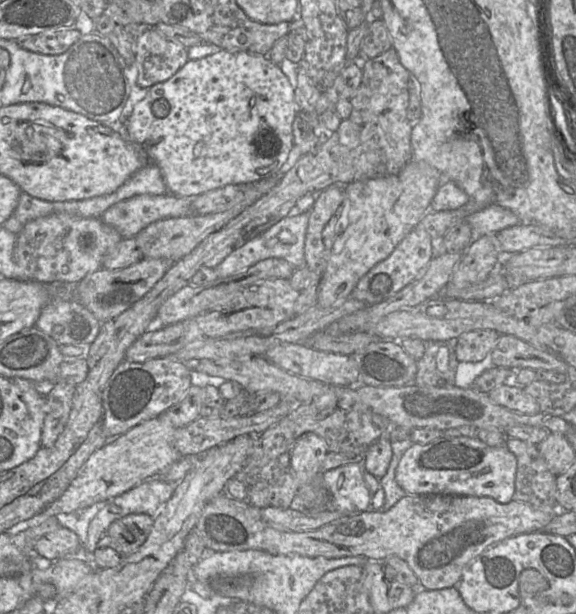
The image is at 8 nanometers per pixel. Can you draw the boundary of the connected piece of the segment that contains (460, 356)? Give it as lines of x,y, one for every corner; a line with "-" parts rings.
490,329
473,330
457,337
455,356
458,362
480,362
496,347
500,334

